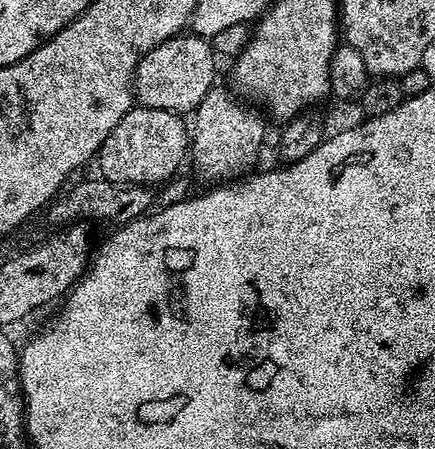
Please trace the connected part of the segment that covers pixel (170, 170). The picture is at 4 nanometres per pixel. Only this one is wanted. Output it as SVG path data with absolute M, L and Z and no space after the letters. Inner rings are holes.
M133 106L129 112L110 130L106 142L102 142L98 153L100 160L99 175L109 180L111 184L143 184L145 186L157 186L163 180L168 180L180 168L180 163L185 163L190 152L190 132L183 124L181 117L174 112L166 110L154 110L153 108L141 108Z

